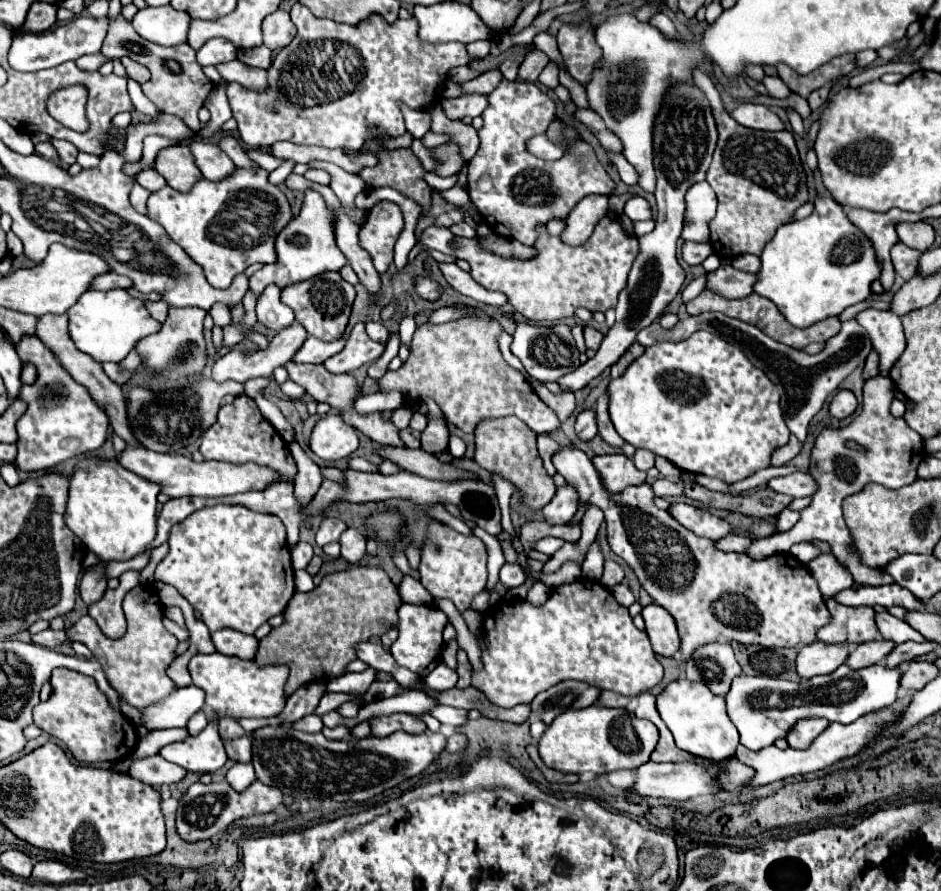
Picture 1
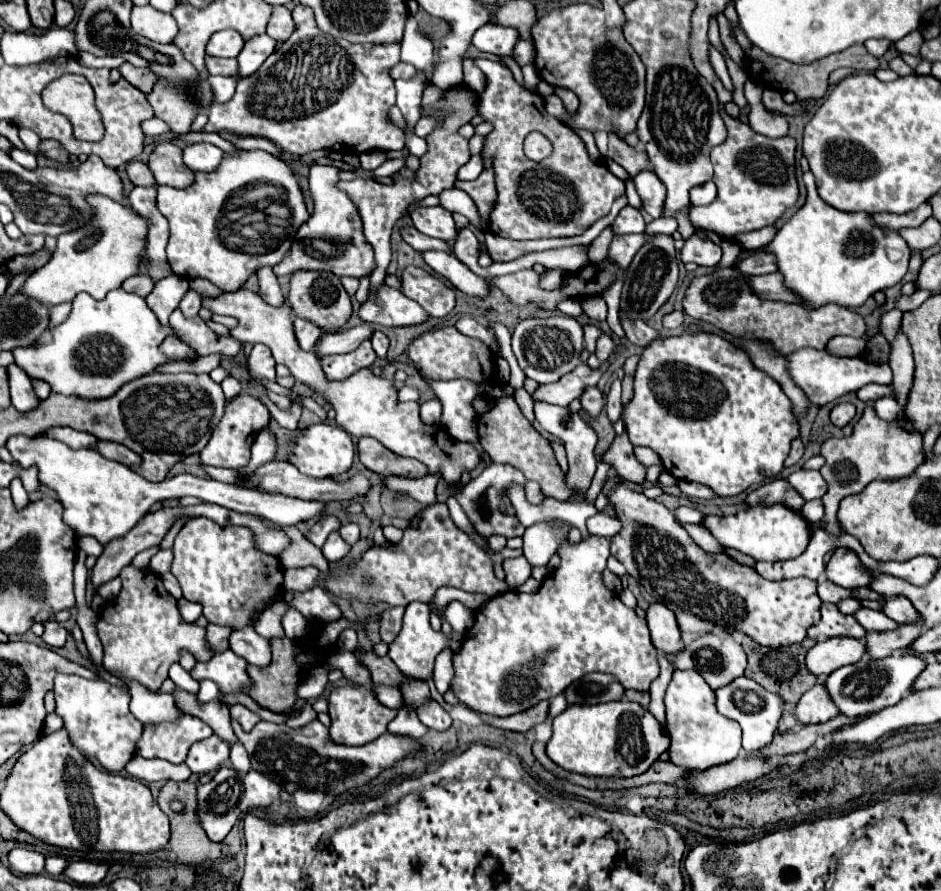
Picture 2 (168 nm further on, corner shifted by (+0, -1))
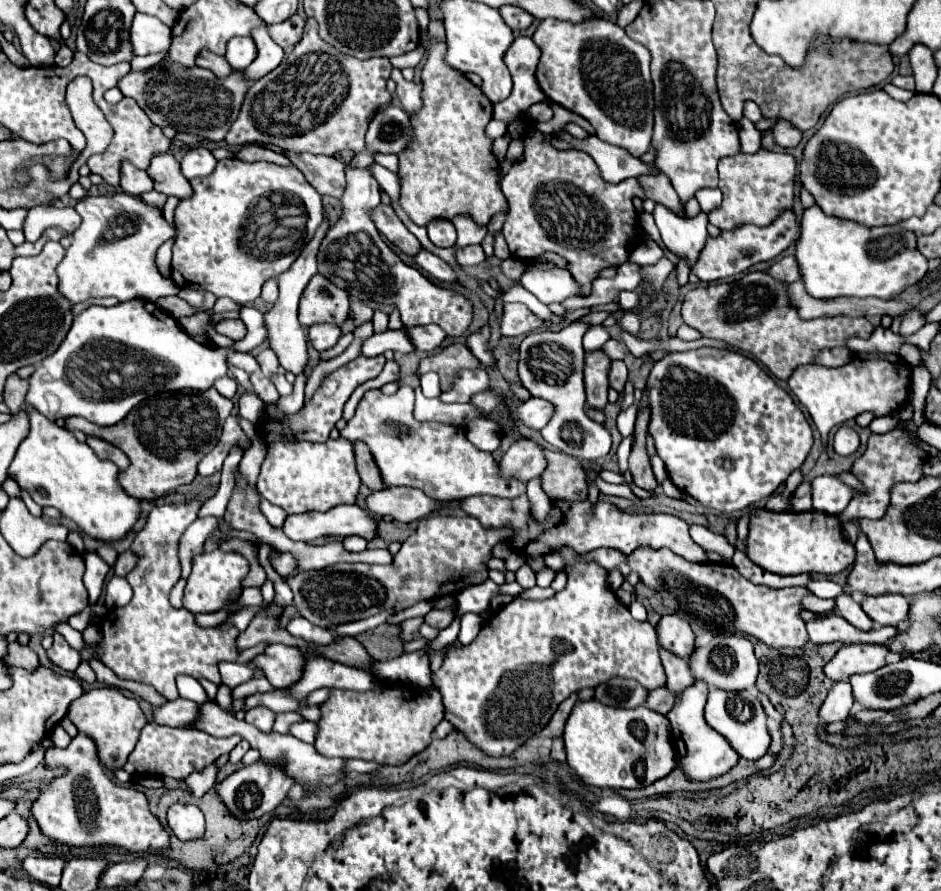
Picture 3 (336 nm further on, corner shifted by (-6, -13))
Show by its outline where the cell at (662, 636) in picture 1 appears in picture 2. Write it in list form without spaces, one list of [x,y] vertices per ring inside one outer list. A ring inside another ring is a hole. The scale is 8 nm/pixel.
[[[658,602],[650,604],[650,608],[646,610],[646,620],[656,650],[666,654],[678,654],[680,650],[684,650],[682,634],[672,610],[668,610],[664,604]]]

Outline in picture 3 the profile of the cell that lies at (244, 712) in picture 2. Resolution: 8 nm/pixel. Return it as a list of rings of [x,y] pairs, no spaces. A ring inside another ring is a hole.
[[[256,706],[256,708],[248,710],[248,712],[246,712],[246,716],[244,716],[244,720],[246,720],[246,722],[254,724],[254,726],[256,726],[258,730],[262,730],[262,732],[272,732],[274,718],[276,718],[276,714],[274,714],[272,710],[264,708],[264,706]]]

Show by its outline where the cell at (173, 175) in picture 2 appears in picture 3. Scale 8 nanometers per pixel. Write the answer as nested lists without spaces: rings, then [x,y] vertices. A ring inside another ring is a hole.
[[[172,154],[154,156],[146,172],[154,180],[154,190],[166,196],[176,196],[180,200],[192,196],[192,186],[188,178],[182,176],[180,164]]]

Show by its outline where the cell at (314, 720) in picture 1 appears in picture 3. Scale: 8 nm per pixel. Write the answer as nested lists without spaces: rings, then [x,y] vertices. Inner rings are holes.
[[[284,712],[284,714],[276,714],[276,724],[274,724],[274,732],[278,734],[290,734],[290,726],[296,722],[304,722],[304,718],[298,712]]]

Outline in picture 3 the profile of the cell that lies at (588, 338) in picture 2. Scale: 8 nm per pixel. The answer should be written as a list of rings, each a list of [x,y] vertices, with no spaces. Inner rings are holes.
[[[608,340],[604,346],[602,346],[602,352],[606,352],[608,358],[618,358],[622,360],[624,358],[624,344],[618,342],[618,340]]]

